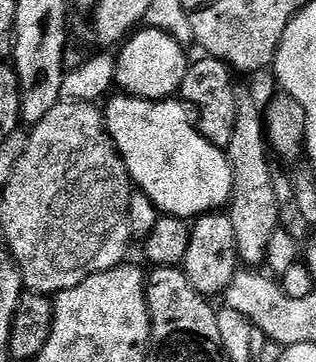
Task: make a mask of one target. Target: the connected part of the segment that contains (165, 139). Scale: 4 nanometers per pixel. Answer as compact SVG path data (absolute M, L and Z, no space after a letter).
M122 93L116 94L116 99L108 105L107 111L105 107L105 130L110 137L111 142L119 151L119 156L123 159L123 163L127 166L127 171L131 175L131 182L140 191L144 191L147 196L154 201L155 206L165 215L175 215L178 219L194 220L200 215L209 215L218 212L220 209L226 208L231 201L232 189L232 169L227 161L227 152L224 148L214 147L204 135L199 132L199 128L195 126L192 116L189 114L188 108L182 102L176 101L174 98L169 99L134 99L131 95Z

